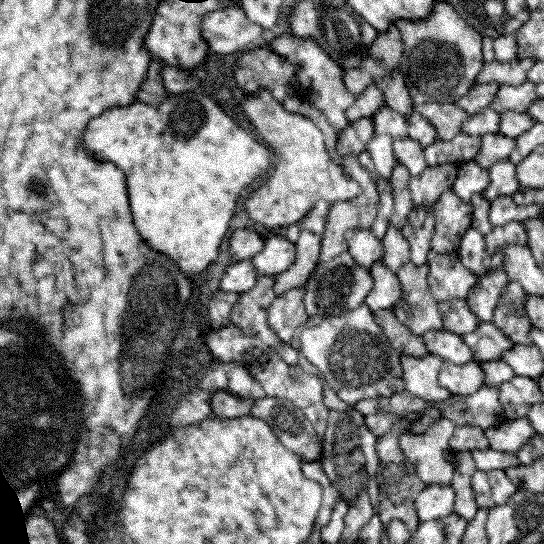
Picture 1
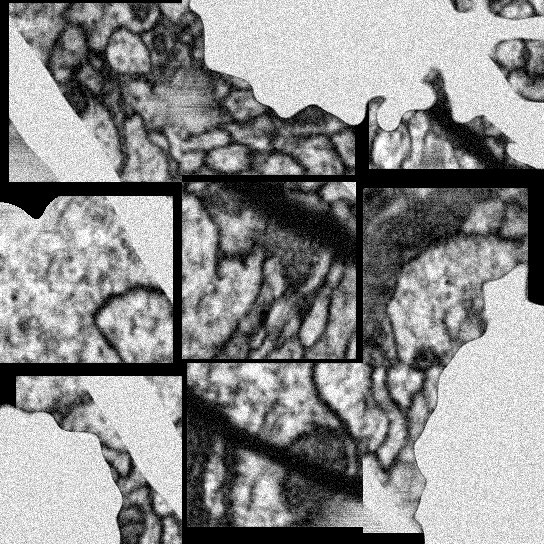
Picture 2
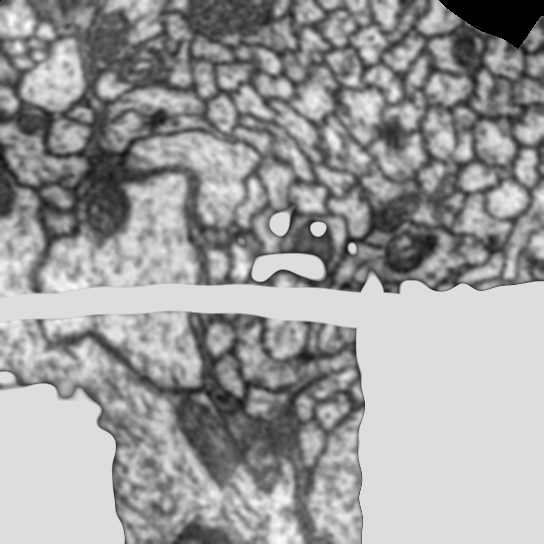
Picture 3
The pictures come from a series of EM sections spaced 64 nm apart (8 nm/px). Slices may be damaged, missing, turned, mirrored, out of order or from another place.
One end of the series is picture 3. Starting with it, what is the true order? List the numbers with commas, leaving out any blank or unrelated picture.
3, 1, 2

